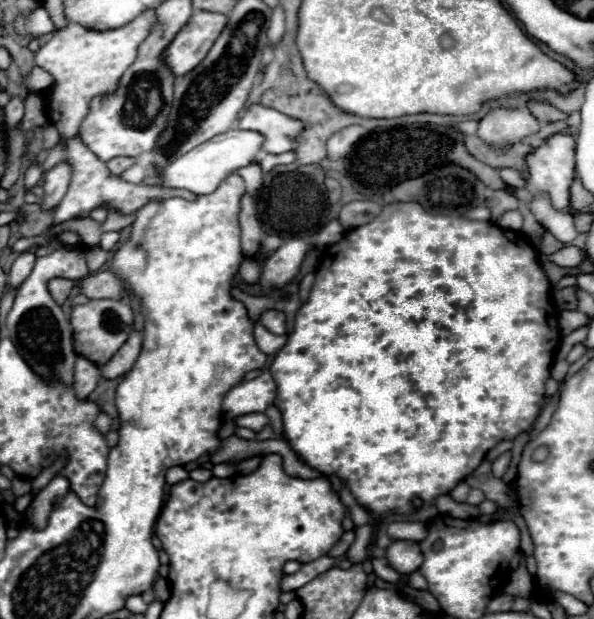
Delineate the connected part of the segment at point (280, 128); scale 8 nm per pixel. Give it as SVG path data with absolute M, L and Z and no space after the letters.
M250 105L236 123L238 129L250 129L264 137L262 151L266 153L286 153L294 149L294 135L302 131L302 123L276 109L264 105Z

